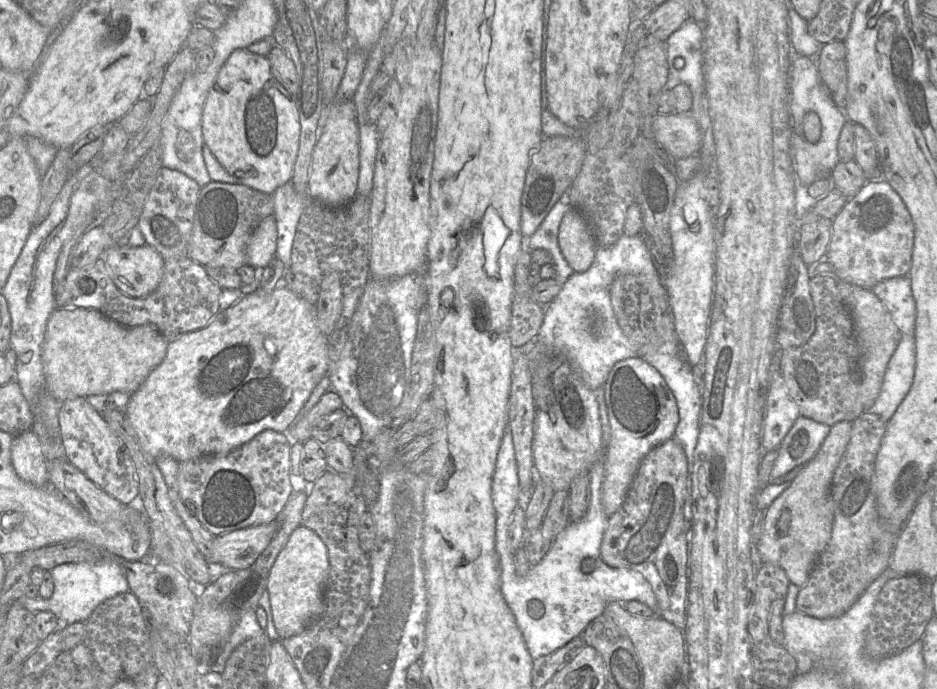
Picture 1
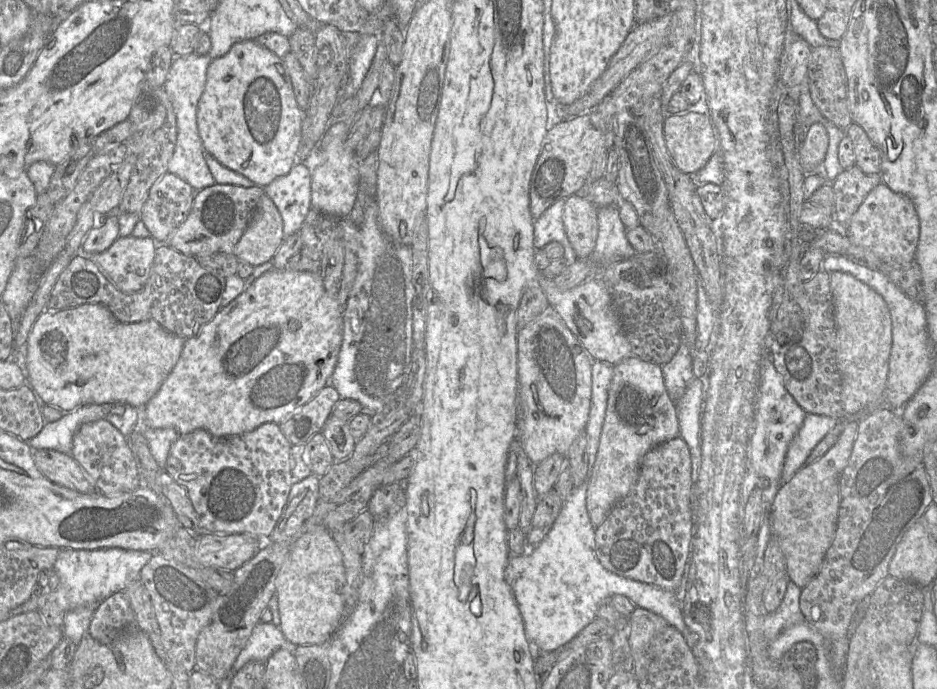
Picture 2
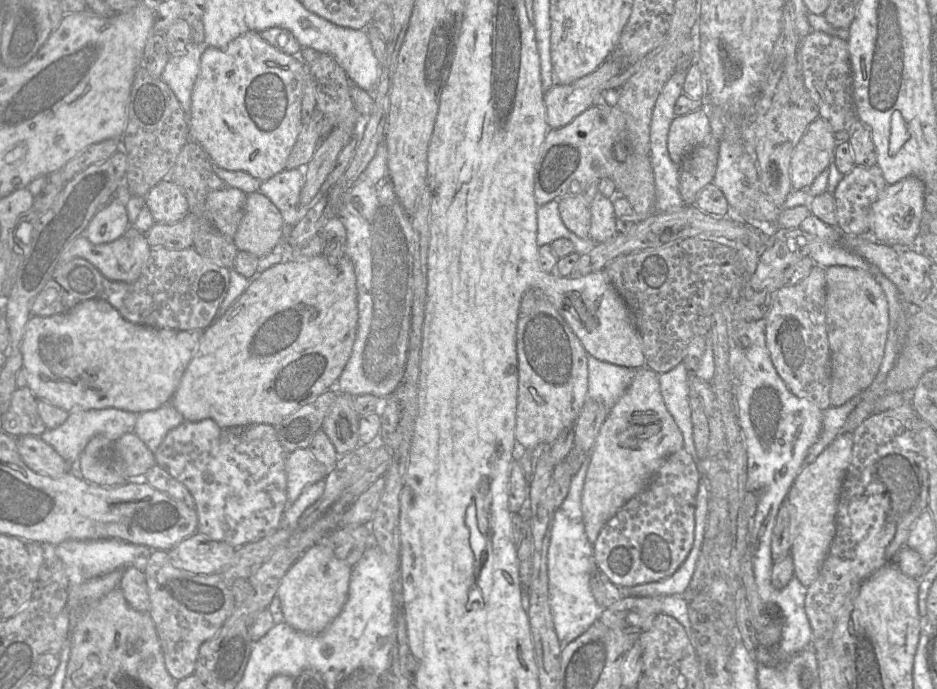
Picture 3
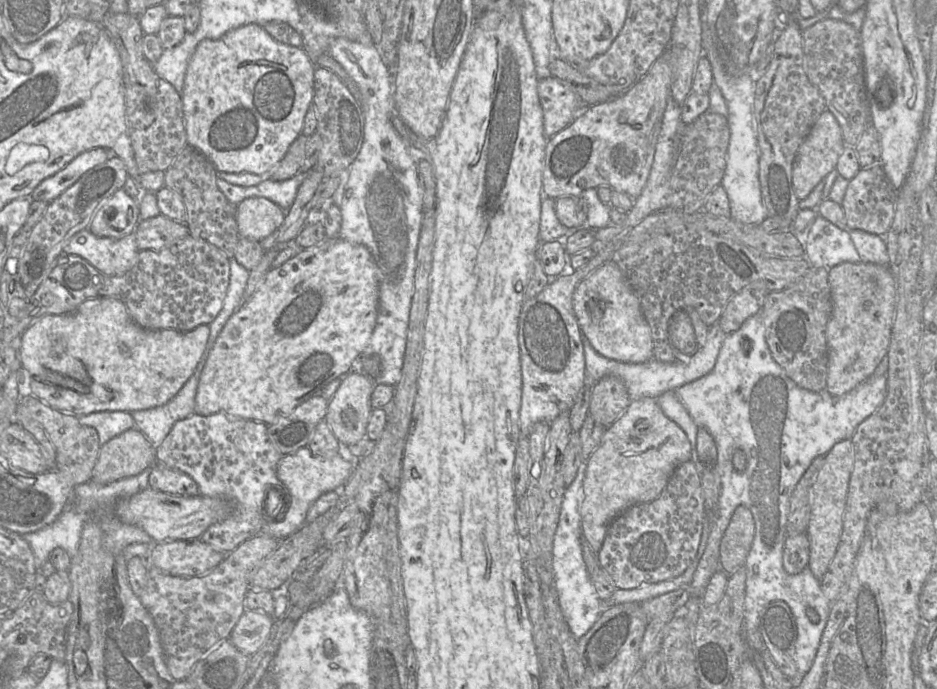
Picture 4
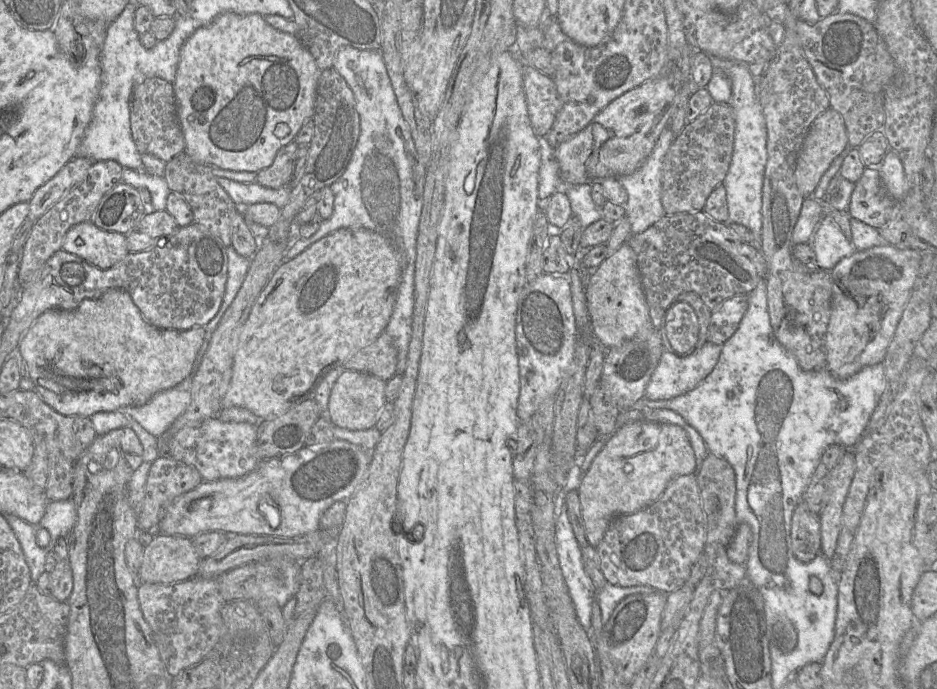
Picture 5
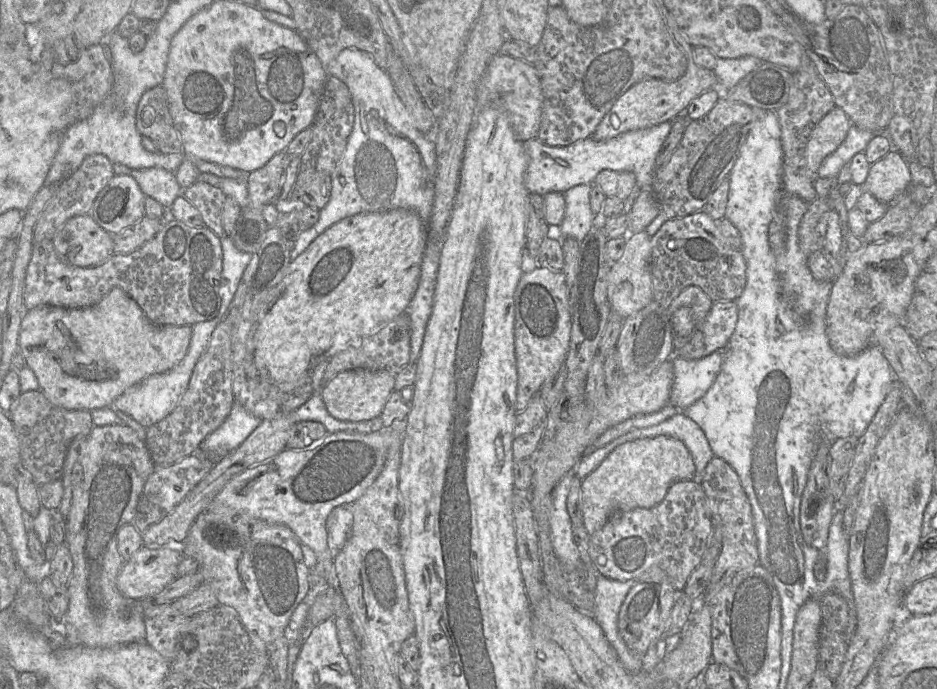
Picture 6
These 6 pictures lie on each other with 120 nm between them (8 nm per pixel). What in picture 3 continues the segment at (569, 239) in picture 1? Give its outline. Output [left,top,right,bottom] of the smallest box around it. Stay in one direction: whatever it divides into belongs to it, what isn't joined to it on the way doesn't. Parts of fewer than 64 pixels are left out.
[559,194,591,238]

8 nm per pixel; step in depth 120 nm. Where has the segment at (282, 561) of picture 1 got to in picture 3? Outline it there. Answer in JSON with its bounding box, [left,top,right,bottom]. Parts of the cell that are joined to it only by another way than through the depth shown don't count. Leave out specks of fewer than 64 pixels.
[277,542,352,635]

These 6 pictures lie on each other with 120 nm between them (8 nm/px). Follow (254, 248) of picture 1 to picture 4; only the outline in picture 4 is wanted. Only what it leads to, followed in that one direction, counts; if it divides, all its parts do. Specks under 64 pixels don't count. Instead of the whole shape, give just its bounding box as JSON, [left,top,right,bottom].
[236,197,286,242]

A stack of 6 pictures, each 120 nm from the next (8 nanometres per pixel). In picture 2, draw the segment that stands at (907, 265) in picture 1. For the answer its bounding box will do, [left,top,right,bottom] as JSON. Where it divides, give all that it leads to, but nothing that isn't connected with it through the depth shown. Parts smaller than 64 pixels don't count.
[845,182,920,264]

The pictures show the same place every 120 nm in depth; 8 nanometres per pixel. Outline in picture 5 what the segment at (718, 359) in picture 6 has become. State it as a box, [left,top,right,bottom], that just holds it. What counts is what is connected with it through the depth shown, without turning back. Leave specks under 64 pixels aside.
[645,342,722,400]

